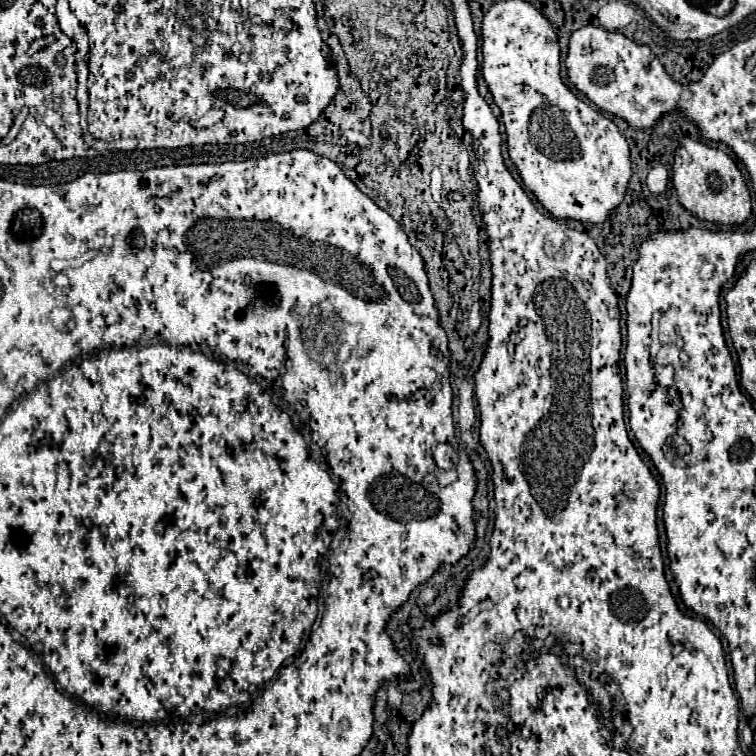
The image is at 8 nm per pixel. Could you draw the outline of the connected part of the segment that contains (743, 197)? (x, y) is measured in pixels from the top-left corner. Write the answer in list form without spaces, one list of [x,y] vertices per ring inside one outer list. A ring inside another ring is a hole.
[[[684,142],[684,148],[690,154],[692,162],[684,162],[680,156],[676,156],[674,170],[672,170],[672,184],[678,202],[692,216],[700,220],[708,220],[724,226],[744,224],[752,214],[752,204],[750,204],[750,192],[746,188],[746,182],[740,170],[736,168],[734,160],[726,152],[720,152],[718,148],[702,146],[700,142]]]

